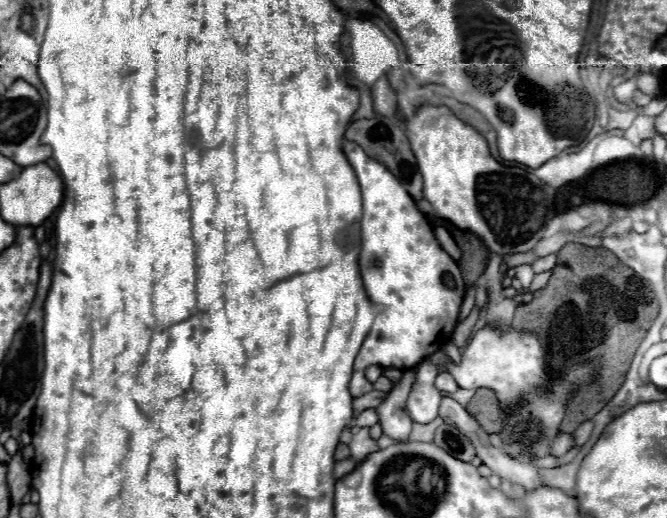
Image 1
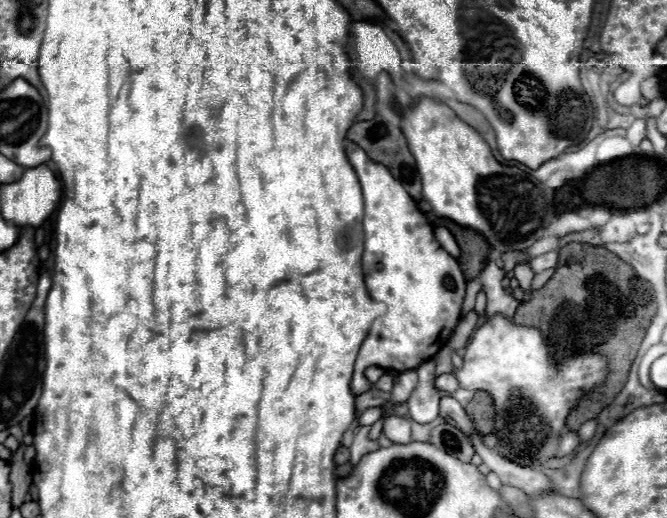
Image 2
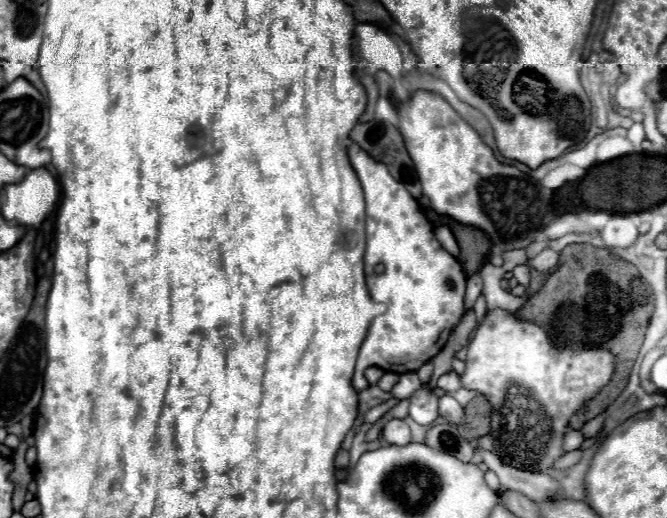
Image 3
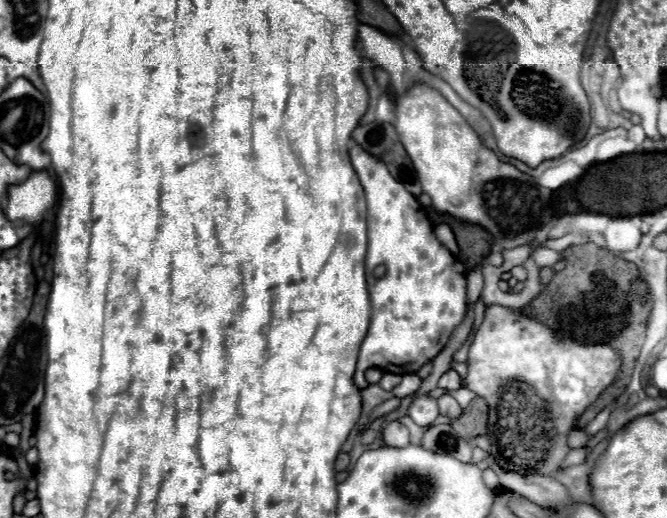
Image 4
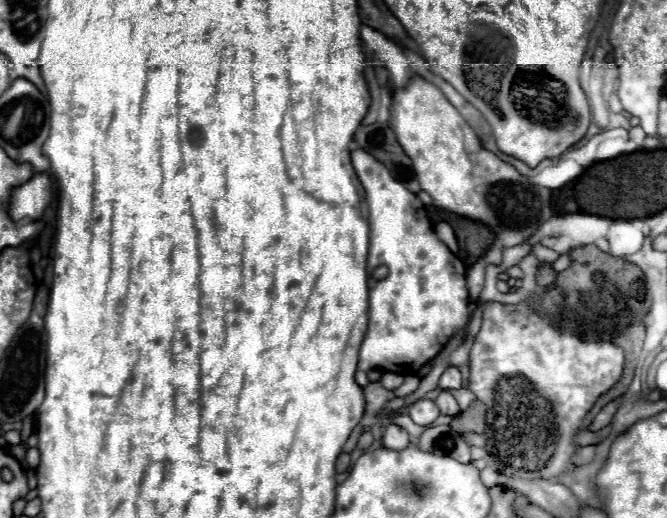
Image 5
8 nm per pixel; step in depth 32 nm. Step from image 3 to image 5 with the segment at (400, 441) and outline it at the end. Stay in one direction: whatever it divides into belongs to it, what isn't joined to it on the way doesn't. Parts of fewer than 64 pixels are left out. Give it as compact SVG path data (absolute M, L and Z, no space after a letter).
M390 424L384 428L384 436L382 436L382 444L384 448L392 448L392 450L404 450L410 440L408 440L408 432L396 424Z

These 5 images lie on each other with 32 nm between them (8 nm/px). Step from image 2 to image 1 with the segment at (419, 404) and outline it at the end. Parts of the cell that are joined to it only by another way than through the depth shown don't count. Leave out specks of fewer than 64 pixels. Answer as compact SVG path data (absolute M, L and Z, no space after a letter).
M422 362L416 372L416 382L412 384L412 390L408 394L406 412L412 418L412 422L418 424L430 424L438 416L442 394L434 388L436 368L428 362Z

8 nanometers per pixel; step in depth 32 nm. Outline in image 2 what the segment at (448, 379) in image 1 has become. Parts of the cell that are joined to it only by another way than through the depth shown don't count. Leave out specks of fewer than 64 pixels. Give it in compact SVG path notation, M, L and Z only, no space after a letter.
M440 374L436 378L436 388L444 390L444 392L456 392L460 388L460 384L458 384L458 380L452 374Z

